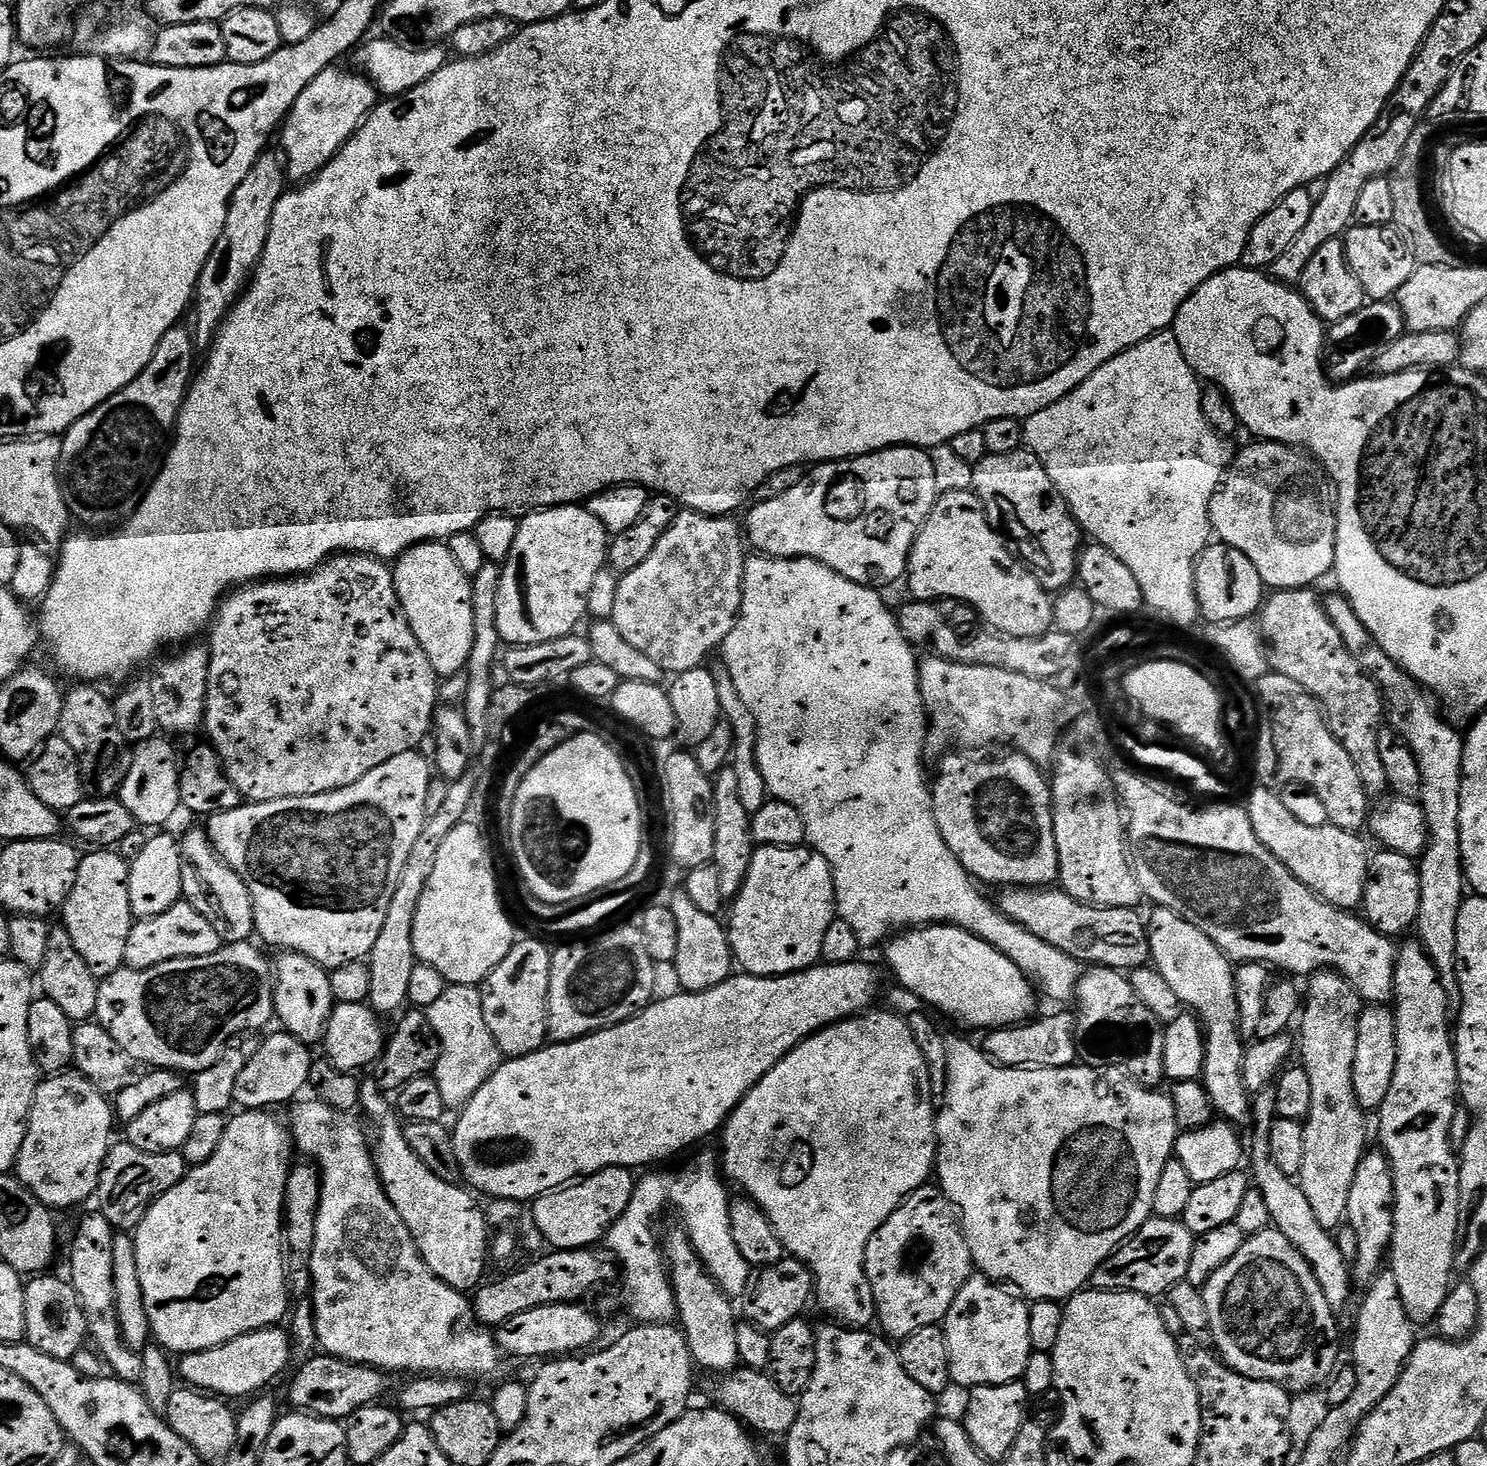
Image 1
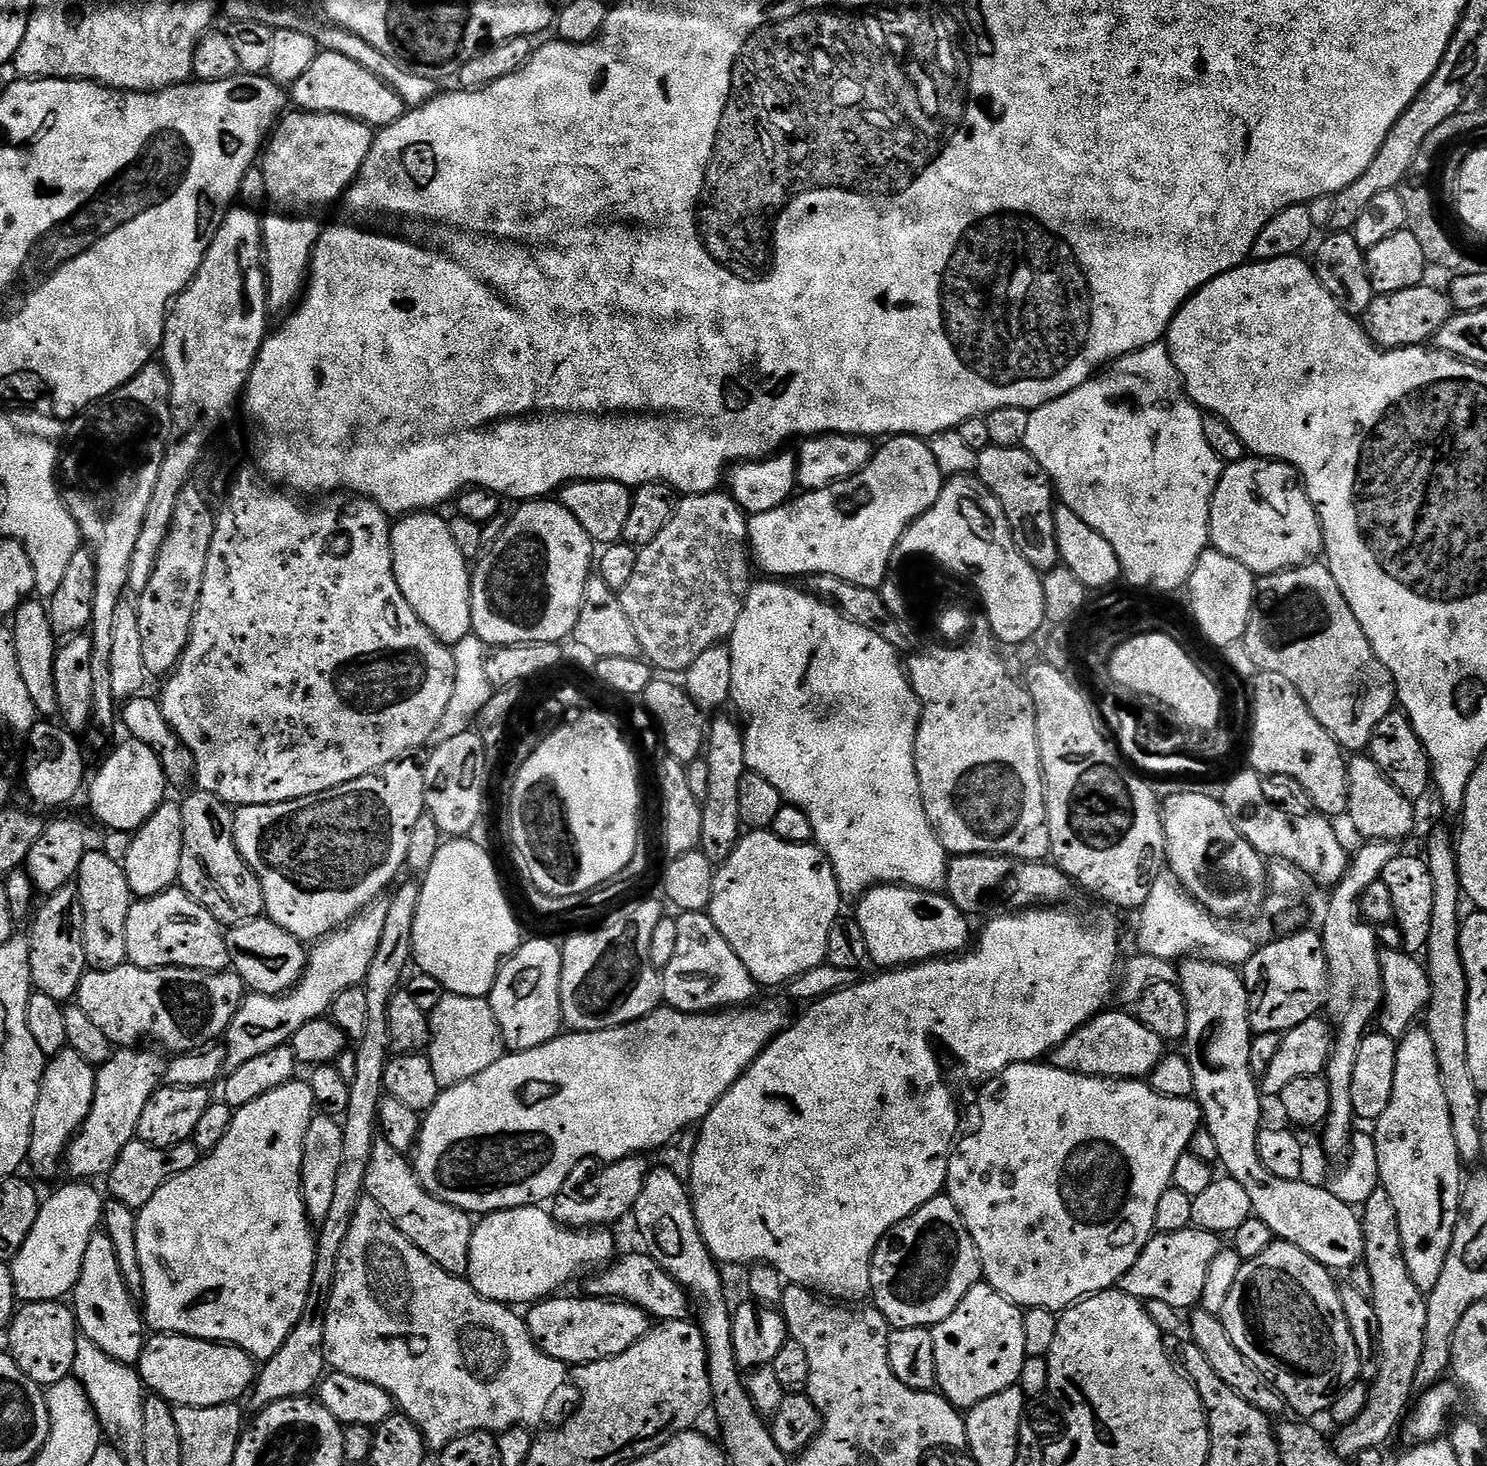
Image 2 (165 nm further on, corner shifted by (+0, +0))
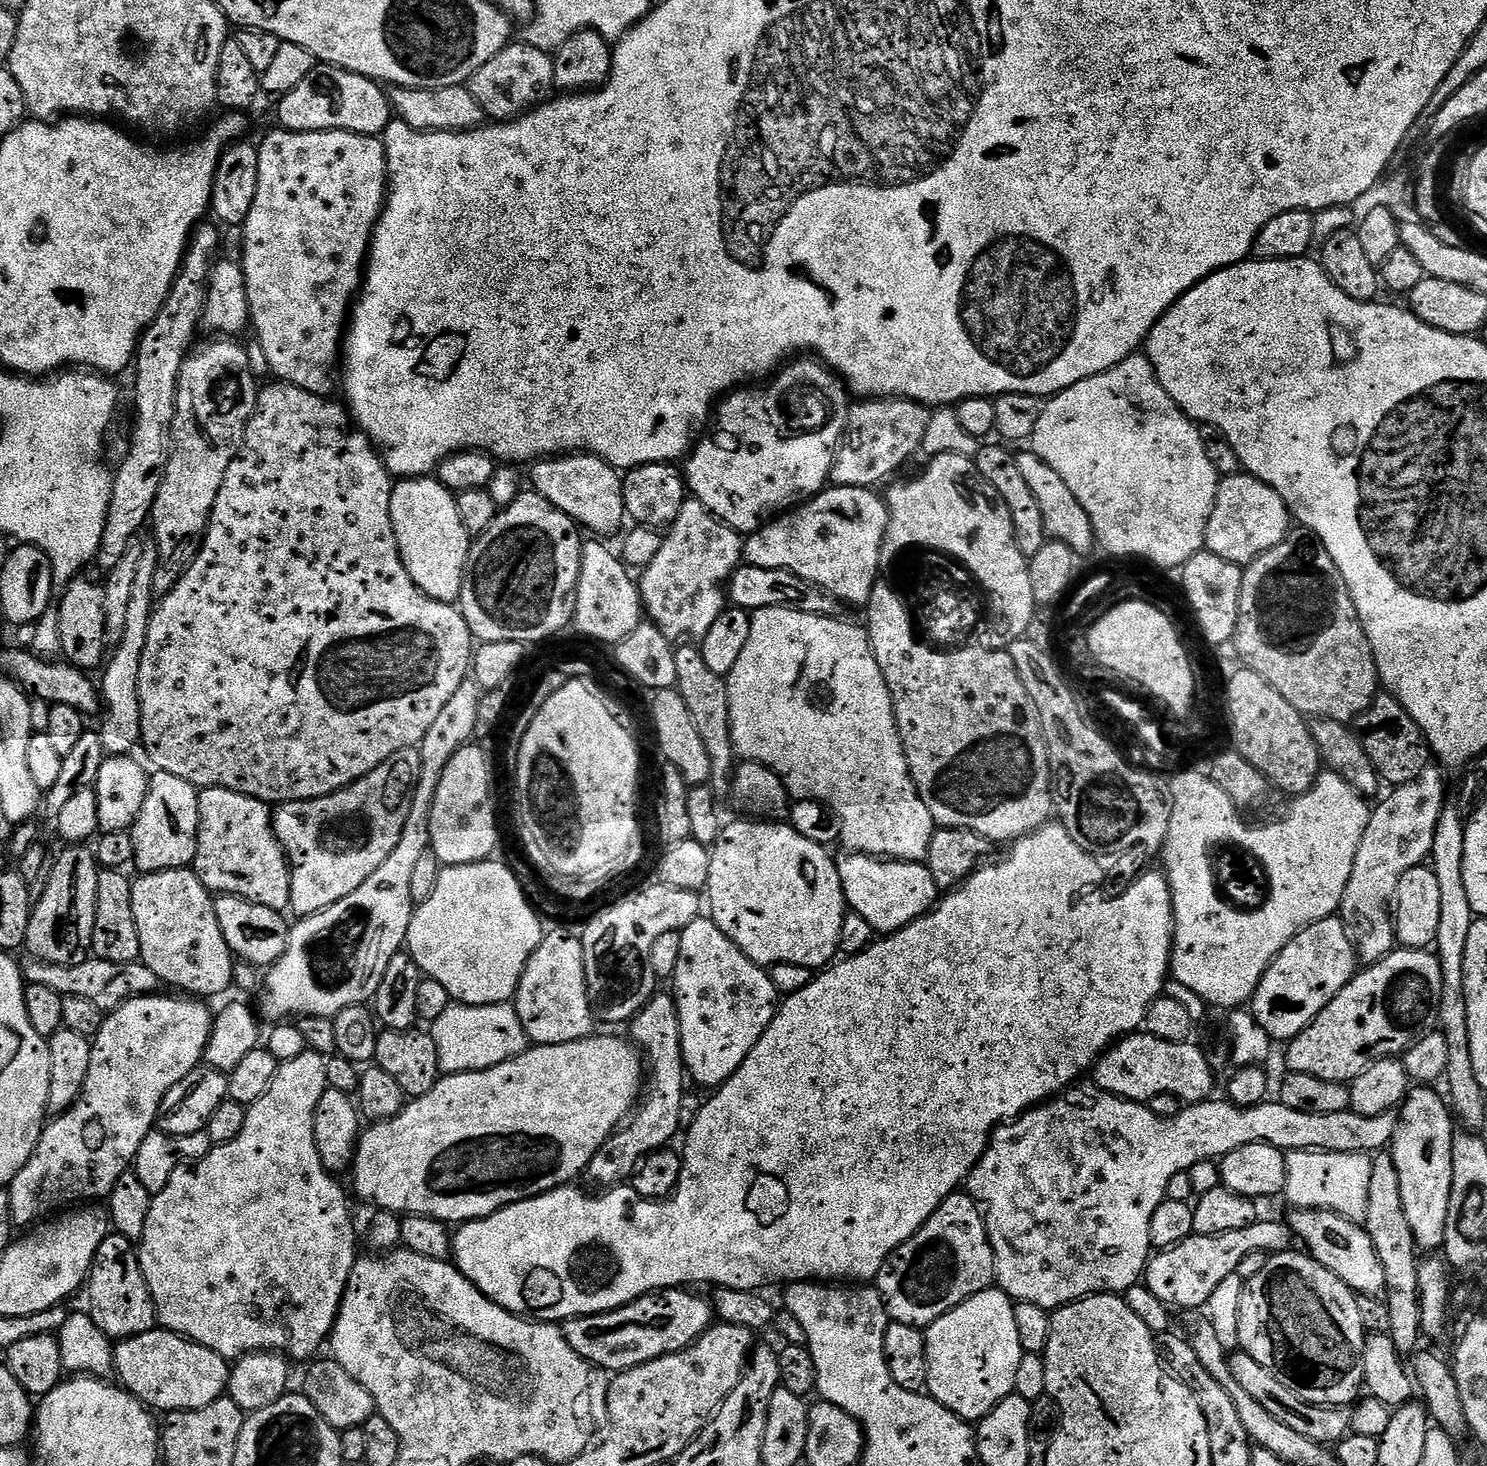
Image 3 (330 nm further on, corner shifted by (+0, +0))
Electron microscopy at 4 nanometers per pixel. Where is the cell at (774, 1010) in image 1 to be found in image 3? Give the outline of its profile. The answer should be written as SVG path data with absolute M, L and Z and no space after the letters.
M593 1034L586 1037L584 1040L579 1040L578 1042L566 1042L565 1044L537 1044L535 1046L530 1046L521 1056L515 1056L510 1058L506 1062L502 1062L498 1066L493 1068L488 1068L485 1072L453 1072L451 1074L445 1075L441 1080L437 1082L434 1086L434 1090L430 1090L430 1094L425 1096L418 1096L409 1099L405 1103L404 1108L401 1112L394 1117L393 1120L381 1120L379 1122L373 1123L371 1126L365 1127L360 1134L360 1142L356 1145L356 1158L352 1162L352 1167L350 1169L350 1177L352 1176L352 1184L356 1187L356 1192L365 1200L368 1204L377 1204L375 1207L377 1209L394 1212L397 1214L403 1214L404 1216L429 1216L435 1220L443 1220L445 1224L449 1226L459 1226L470 1220L481 1220L486 1218L490 1214L494 1214L498 1210L502 1210L506 1206L511 1204L517 1204L523 1200L529 1200L535 1196L540 1196L543 1192L552 1192L556 1188L563 1188L565 1186L571 1185L572 1180L576 1175L583 1173L587 1169L588 1165L591 1164L594 1157L596 1157L597 1152L599 1152L601 1146L612 1137L613 1132L617 1131L627 1121L630 1113L635 1109L638 1101L642 1096L642 1089L646 1083L646 1065L644 1063L644 1057L637 1045L633 1044L631 1039L625 1038L623 1035L620 1036L599 1036L599 1034Z

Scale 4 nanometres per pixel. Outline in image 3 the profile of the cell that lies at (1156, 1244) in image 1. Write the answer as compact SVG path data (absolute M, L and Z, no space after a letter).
M1257 1219L1256 1223L1242 1230L1230 1230L1230 1234L1214 1234L1213 1236L1187 1236L1178 1246L1161 1248L1149 1259L1148 1267L1142 1277L1143 1283L1162 1302L1176 1308L1200 1308L1207 1305L1210 1294L1218 1290L1226 1278L1236 1275L1238 1262L1246 1258L1246 1254L1266 1252L1275 1254L1287 1252L1293 1247L1294 1237L1291 1228L1283 1219Z

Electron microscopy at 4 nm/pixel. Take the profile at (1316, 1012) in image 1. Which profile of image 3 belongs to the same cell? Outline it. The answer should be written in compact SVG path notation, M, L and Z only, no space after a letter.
M1429 766L1414 782L1395 785L1389 791L1392 793L1377 808L1375 805L1371 809L1366 834L1362 834L1362 842L1358 842L1354 870L1350 870L1350 882L1346 882L1346 894L1342 894L1338 913L1356 947L1357 957L1365 965L1376 964L1397 947L1390 905L1395 901L1402 874L1421 867L1431 857L1438 818L1446 806L1443 774L1439 767Z

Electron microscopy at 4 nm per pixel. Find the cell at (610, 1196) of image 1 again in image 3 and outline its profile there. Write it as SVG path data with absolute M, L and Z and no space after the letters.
M661 994L653 995L652 999L647 1000L644 1003L644 1009L639 1012L637 1016L632 1017L630 1023L627 1025L628 1032L627 1035L630 1037L633 1044L637 1045L644 1057L644 1063L646 1065L646 1083L642 1089L643 1099L637 1103L634 1111L629 1115L626 1123L619 1130L613 1132L612 1137L610 1137L604 1144L601 1146L599 1152L597 1152L596 1157L592 1160L591 1164L588 1165L586 1169L586 1176L589 1176L592 1180L597 1180L598 1183L604 1184L600 1186L608 1185L623 1185L625 1182L631 1181L632 1175L636 1172L636 1167L644 1161L645 1156L649 1156L651 1152L656 1152L660 1148L669 1147L673 1142L672 1139L676 1135L679 1137L682 1132L682 1125L685 1123L684 1120L684 1080L686 1084L686 1069L684 1067L684 1051L682 1050L682 1042L680 1041L680 1019L678 1018L678 1006L676 1005L676 997L671 994L665 994L665 996L660 996Z

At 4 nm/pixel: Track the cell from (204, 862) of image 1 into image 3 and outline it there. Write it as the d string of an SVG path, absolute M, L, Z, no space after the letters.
M206 788L198 798L198 842L196 856L190 865L202 886L213 894L221 896L237 896L243 900L254 902L258 906L270 906L270 910L283 913L290 905L292 889L292 869L283 846L272 829L273 809L258 798L250 798L246 794L238 794L225 788Z

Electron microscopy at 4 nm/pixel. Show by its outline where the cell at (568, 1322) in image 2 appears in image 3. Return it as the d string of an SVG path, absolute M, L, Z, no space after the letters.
M683 1287L666 1288L662 1294L643 1296L621 1308L615 1308L602 1314L576 1316L573 1320L563 1321L562 1327L566 1342L574 1346L574 1350L582 1359L597 1368L603 1368L609 1374L624 1372L634 1366L642 1366L642 1362L650 1362L654 1358L664 1356L667 1352L682 1352L695 1342L707 1328L714 1323L714 1309L707 1299L691 1296L691 1291Z

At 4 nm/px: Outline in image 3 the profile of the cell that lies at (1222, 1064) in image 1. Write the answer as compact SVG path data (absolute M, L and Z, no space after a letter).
M1297 1208L1289 1213L1286 1223L1291 1228L1293 1237L1299 1243L1301 1240L1305 1244L1303 1247L1307 1255L1326 1266L1330 1274L1346 1282L1348 1288L1361 1296L1380 1298L1387 1293L1386 1270L1382 1270L1382 1262L1378 1262L1374 1242L1370 1242L1370 1234L1364 1227L1321 1208Z

